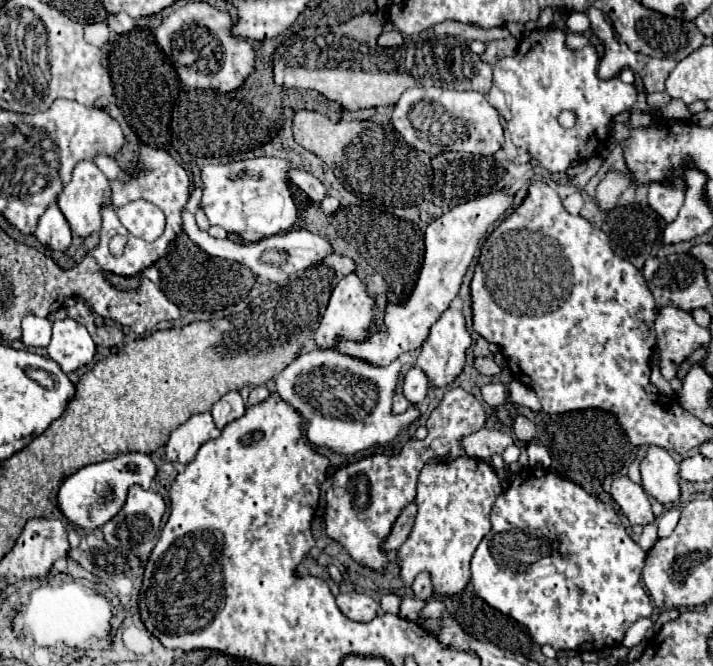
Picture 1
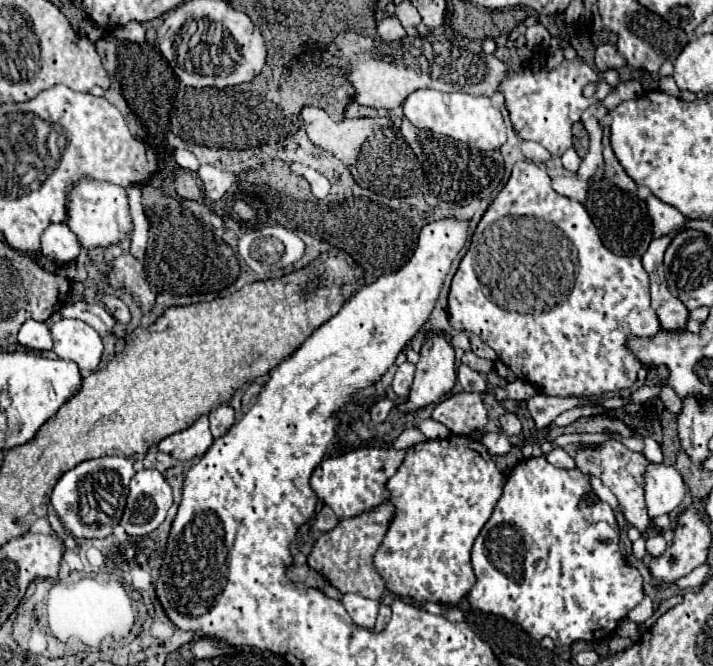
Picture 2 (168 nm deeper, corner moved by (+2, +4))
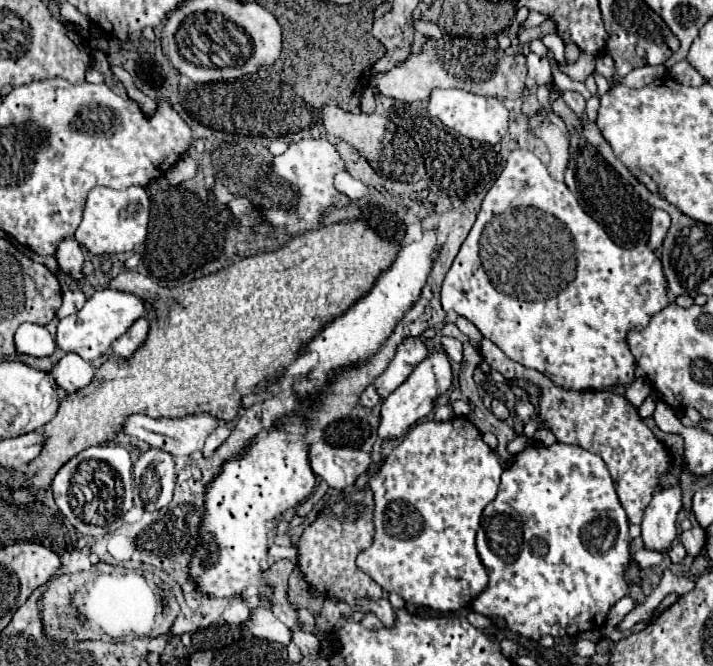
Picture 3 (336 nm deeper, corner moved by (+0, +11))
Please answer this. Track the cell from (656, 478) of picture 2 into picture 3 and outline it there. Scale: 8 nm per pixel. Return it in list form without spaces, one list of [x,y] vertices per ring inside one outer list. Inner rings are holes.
[[[679,483],[671,487],[659,487],[653,493],[653,499],[645,509],[645,517],[641,523],[641,529],[643,529],[641,537],[647,549],[661,551],[671,547],[673,539],[677,537],[675,521],[683,505],[681,497],[683,497],[683,489]]]

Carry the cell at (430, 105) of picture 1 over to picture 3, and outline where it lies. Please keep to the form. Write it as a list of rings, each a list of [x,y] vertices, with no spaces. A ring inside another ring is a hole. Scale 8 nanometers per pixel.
[[[433,89],[427,101],[427,111],[433,117],[439,117],[449,129],[455,129],[457,133],[481,143],[495,145],[509,129],[509,111],[499,99],[475,95],[463,89]]]

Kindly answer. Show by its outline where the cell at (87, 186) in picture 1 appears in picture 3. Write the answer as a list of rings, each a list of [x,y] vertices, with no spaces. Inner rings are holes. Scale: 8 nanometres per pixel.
[[[95,187],[87,195],[83,221],[75,231],[75,239],[83,247],[87,247],[93,255],[125,253],[145,241],[147,223],[149,223],[149,197],[143,187],[127,187],[119,191],[111,187]]]

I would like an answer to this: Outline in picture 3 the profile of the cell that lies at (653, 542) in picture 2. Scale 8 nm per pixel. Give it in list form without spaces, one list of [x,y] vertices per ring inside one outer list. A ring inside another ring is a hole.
[[[645,547],[637,549],[635,555],[633,555],[633,559],[639,563],[639,569],[649,569],[649,567],[661,565],[665,557],[667,557],[667,551],[659,553],[659,551],[651,551],[651,549],[645,549]]]

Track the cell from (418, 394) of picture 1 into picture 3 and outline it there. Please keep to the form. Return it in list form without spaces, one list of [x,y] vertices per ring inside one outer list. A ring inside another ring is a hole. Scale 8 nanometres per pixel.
[[[413,337],[405,339],[397,349],[395,359],[389,363],[389,367],[383,371],[383,375],[375,379],[373,385],[375,385],[377,393],[383,399],[389,397],[427,355],[429,355],[429,351],[419,339],[413,339]]]

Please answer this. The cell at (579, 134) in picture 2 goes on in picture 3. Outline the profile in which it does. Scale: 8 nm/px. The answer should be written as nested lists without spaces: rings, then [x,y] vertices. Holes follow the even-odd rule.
[[[561,99],[553,101],[553,111],[565,121],[571,133],[569,167],[575,171],[581,207],[607,231],[607,235],[619,247],[633,249],[641,243],[647,243],[649,241],[649,219],[651,219],[651,207],[647,205],[647,201],[643,201],[639,193],[625,179],[621,179],[617,171],[595,149],[591,149],[593,145],[587,143],[587,139],[583,137],[583,125],[579,117]]]

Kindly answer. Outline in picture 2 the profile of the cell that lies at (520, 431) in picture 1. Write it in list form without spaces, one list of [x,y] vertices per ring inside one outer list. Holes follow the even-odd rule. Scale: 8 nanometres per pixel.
[[[503,414],[503,416],[499,416],[499,422],[501,422],[501,430],[507,436],[521,434],[521,422],[519,422],[519,418],[515,414]]]

